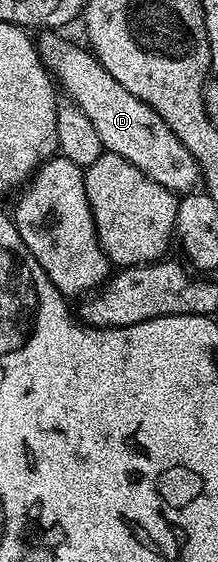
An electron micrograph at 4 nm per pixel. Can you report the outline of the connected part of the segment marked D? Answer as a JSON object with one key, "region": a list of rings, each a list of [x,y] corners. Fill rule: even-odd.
{"region":[[[46,31],[41,35],[43,37],[39,36],[36,41],[38,56],[51,78],[70,95],[69,100],[88,115],[92,127],[96,127],[100,135],[105,152],[128,159],[140,167],[148,179],[160,183],[160,187],[168,187],[175,195],[185,195],[199,188],[200,174],[196,159],[188,147],[176,139],[172,127],[168,127],[168,123],[164,123],[164,119],[160,119],[160,115],[148,107],[148,103],[136,99],[128,87],[120,87],[120,83],[116,83],[116,79],[104,71],[89,48],[81,49],[65,41],[58,31]]]}

